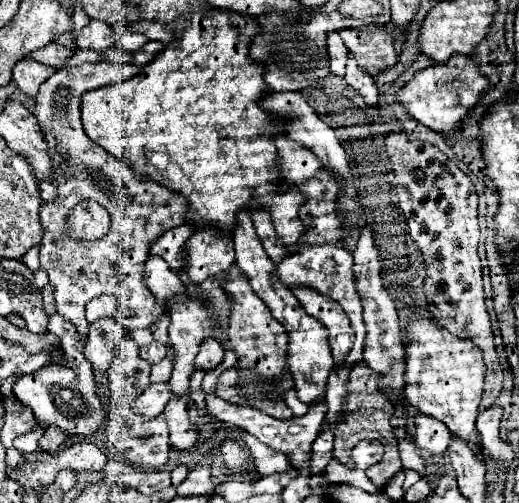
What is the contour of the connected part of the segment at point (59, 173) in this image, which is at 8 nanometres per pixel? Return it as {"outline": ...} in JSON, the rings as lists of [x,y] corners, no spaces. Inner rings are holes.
{"outline":[[[98,62],[98,64],[82,64],[82,66],[72,66],[68,70],[58,70],[54,76],[50,76],[42,86],[36,96],[36,106],[34,106],[34,116],[38,118],[40,132],[48,144],[48,156],[52,158],[52,168],[54,168],[54,180],[58,194],[56,196],[76,196],[80,200],[90,198],[102,204],[108,214],[110,214],[110,232],[96,242],[76,242],[70,236],[62,232],[60,224],[46,222],[46,234],[40,242],[40,268],[48,274],[50,286],[54,288],[54,300],[56,300],[56,312],[70,320],[78,336],[82,340],[88,338],[88,322],[86,322],[86,302],[100,294],[112,294],[118,300],[118,322],[126,330],[134,328],[150,328],[152,322],[156,322],[162,314],[164,308],[154,300],[152,292],[144,284],[144,262],[150,256],[150,244],[166,230],[172,230],[176,226],[182,226],[186,222],[184,214],[188,208],[188,202],[184,196],[156,184],[154,180],[146,180],[130,170],[128,160],[116,158],[114,154],[108,154],[102,146],[92,142],[86,132],[82,130],[82,120],[80,120],[80,98],[84,92],[102,88],[114,82],[122,82],[126,78],[132,78],[138,74],[138,66],[134,64],[112,64],[112,62]]]}

